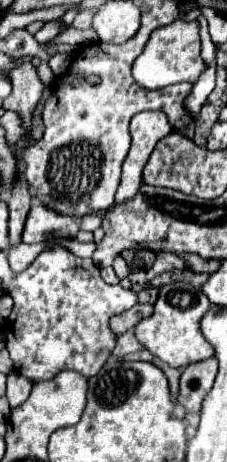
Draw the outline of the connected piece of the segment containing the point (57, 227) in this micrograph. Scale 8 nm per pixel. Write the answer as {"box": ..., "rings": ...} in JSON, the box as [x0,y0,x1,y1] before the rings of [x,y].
{"box":[23,204,79,242],"rings":[[[43,204],[33,206],[23,230],[23,242],[45,242],[49,236],[75,238],[79,232],[79,224],[71,216],[55,214],[55,210],[45,210]]]}

